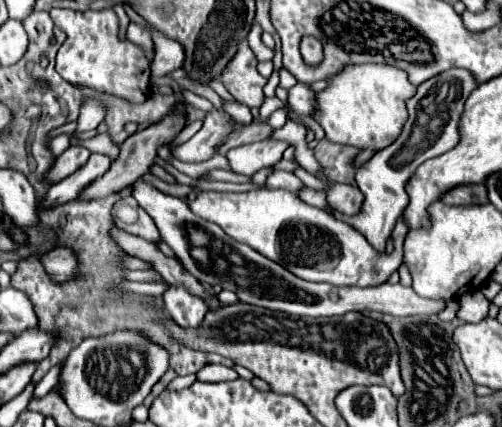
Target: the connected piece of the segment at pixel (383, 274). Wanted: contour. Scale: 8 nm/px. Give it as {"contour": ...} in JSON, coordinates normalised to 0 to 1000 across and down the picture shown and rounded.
{"contour":[[[518,443],[498,452],[398,452],[386,471],[367,461],[375,485],[402,513],[442,532],[450,550],[510,578],[526,602],[566,616],[578,639],[606,658],[657,663],[669,672],[749,672],[777,653],[801,616],[803,569],[815,534],[797,506],[781,543],[781,597],[757,593],[701,527],[618,485],[566,443]]]}

